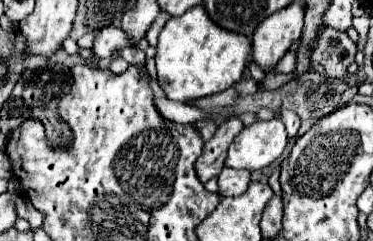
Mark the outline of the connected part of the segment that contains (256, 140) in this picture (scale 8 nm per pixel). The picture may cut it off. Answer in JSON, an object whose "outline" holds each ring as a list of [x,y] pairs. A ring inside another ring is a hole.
{"outline":[[[279,117],[271,121],[255,121],[237,135],[235,143],[229,147],[225,165],[249,171],[263,169],[283,155],[287,139],[289,135]]]}

